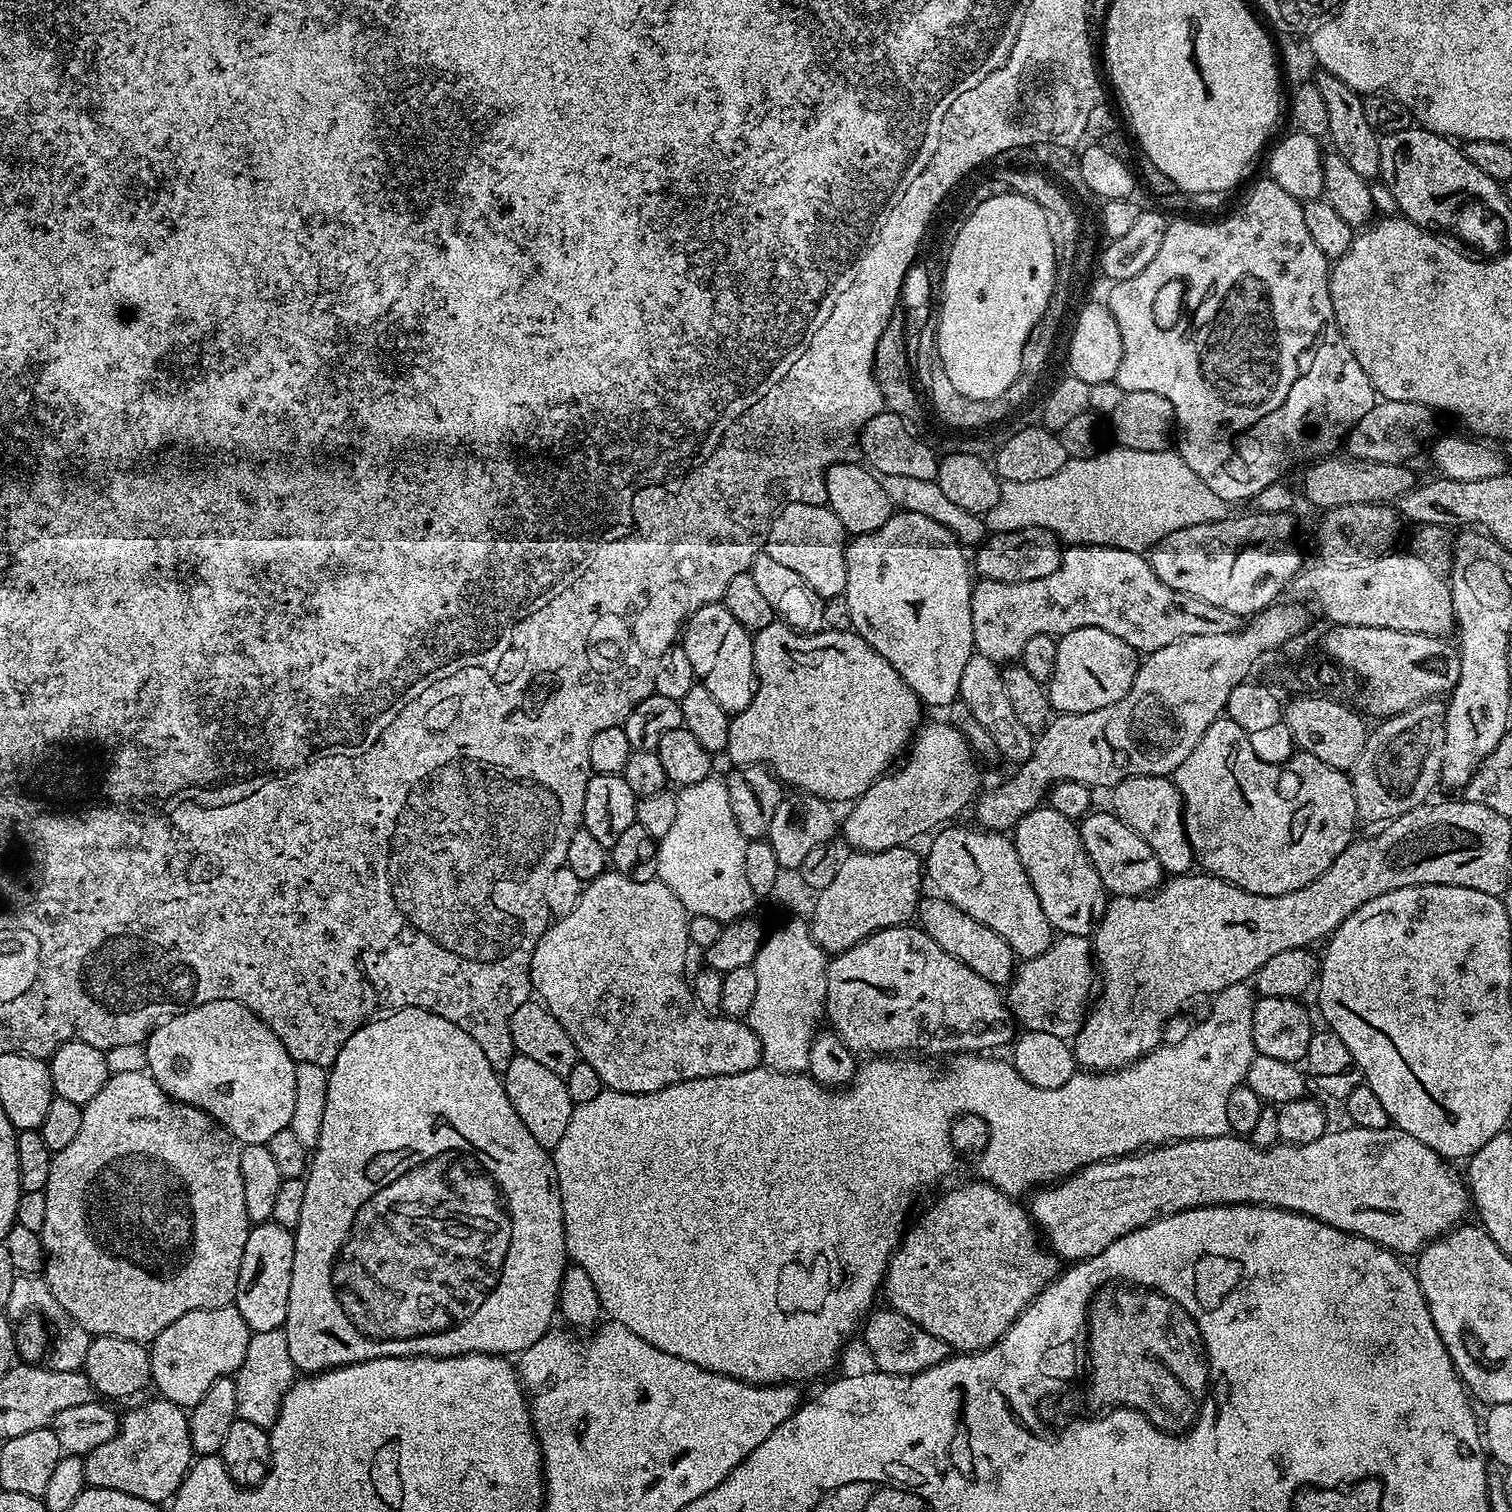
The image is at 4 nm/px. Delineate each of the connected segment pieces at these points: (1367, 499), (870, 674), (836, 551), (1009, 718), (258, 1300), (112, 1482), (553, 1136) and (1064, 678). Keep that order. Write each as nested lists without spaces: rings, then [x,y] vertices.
[[[1320,458],[1311,465],[1312,468],[1304,476],[1304,496],[1312,504],[1317,504],[1320,510],[1337,508],[1343,504],[1388,504],[1399,501],[1402,494],[1406,494],[1418,484],[1418,478],[1404,464],[1387,464],[1386,462],[1368,463],[1364,460],[1343,458]]]
[[[773,622],[770,626],[763,628],[761,632],[755,633],[752,642],[752,663],[754,665],[752,701],[750,706],[746,706],[746,710],[737,712],[731,717],[728,725],[726,756],[729,756],[733,760],[731,763],[736,766],[745,764],[767,766],[776,773],[777,780],[785,785],[793,784],[796,787],[793,789],[799,790],[801,793],[817,796],[829,802],[856,801],[874,781],[879,780],[882,774],[887,773],[893,767],[892,759],[903,747],[904,749],[907,747],[914,731],[921,727],[920,708],[922,709],[922,702],[914,694],[914,690],[910,690],[910,686],[906,686],[906,682],[900,677],[898,670],[894,670],[894,666],[890,666],[890,662],[886,662],[886,658],[878,655],[863,638],[851,630],[846,632],[821,630],[811,634],[798,634],[795,628],[790,628],[783,622]]]
[[[788,502],[785,505],[768,528],[768,556],[794,570],[794,574],[799,574],[802,582],[806,582],[806,586],[814,589],[821,598],[843,596],[848,577],[848,557],[842,522],[838,522],[832,509],[824,504]]]
[[[974,654],[962,670],[959,699],[970,706],[970,711],[975,718],[978,718],[979,725],[990,734],[990,737],[994,738],[995,745],[1004,760],[1023,762],[1032,757],[1033,733],[1028,732],[1014,714],[1014,708],[1006,694],[1001,665],[985,656]]]
[[[275,1222],[255,1225],[246,1238],[246,1250],[242,1254],[242,1266],[238,1270],[238,1286],[234,1307],[246,1322],[249,1333],[262,1330],[281,1330],[286,1322],[286,1310],[290,1310],[290,1278],[294,1274],[294,1242],[293,1229],[283,1228]]]
[[[155,1399],[122,1416],[110,1442],[102,1442],[102,1446],[83,1457],[87,1487],[118,1490],[157,1506],[175,1496],[194,1463],[189,1413],[174,1402]]]
[[[516,1054],[513,1055],[510,1066],[502,1073],[504,1089],[510,1098],[510,1106],[518,1110],[518,1118],[530,1130],[530,1135],[536,1139],[538,1146],[554,1150],[558,1142],[562,1142],[562,1134],[566,1134],[566,1125],[570,1122],[570,1114],[573,1110],[570,1090],[567,1079],[547,1066],[541,1066],[539,1062],[533,1062],[531,1058]]]
[[[1083,628],[1063,636],[1058,643],[1058,662],[1054,662],[1054,674],[1046,685],[1051,707],[1063,714],[1102,710],[1105,704],[1116,704],[1120,697],[1128,693],[1130,682],[1136,677],[1137,657],[1128,655],[1132,655],[1128,644],[1114,634],[1106,634],[1101,628]]]

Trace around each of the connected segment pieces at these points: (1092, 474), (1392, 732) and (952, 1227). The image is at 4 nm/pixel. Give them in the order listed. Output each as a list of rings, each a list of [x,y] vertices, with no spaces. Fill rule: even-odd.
[[[1112,446],[1112,449],[1106,452],[1085,460],[1072,460],[1064,464],[1058,474],[1050,474],[1050,478],[1038,478],[1035,482],[1003,481],[998,502],[994,502],[992,511],[984,513],[982,517],[987,531],[995,534],[1023,528],[1044,528],[1058,538],[1065,541],[1068,539],[1067,543],[1072,546],[1101,544],[1107,548],[1119,546],[1122,550],[1143,553],[1145,549],[1155,548],[1178,528],[1223,520],[1229,515],[1229,505],[1217,501],[1214,490],[1210,490],[1206,482],[1202,482],[1200,476],[1194,474],[1175,451],[1139,452]]]
[[[1439,699],[1423,701],[1411,708],[1405,708],[1379,721],[1377,728],[1368,733],[1368,741],[1359,756],[1356,765],[1350,769],[1350,779],[1354,798],[1356,799],[1356,815],[1361,821],[1380,820],[1387,822],[1397,820],[1402,814],[1421,807],[1429,799],[1432,791],[1440,784],[1443,748],[1446,742],[1445,705]]]
[[[975,1182],[976,1184],[960,1184],[957,1188],[952,1188],[949,1192],[944,1192],[928,1209],[924,1212],[924,1217],[913,1223],[905,1231],[900,1247],[892,1254],[891,1260],[888,1261],[888,1270],[884,1273],[884,1282],[882,1285],[883,1295],[888,1295],[887,1303],[895,1308],[910,1322],[922,1326],[926,1334],[934,1334],[934,1338],[942,1338],[953,1350],[960,1354],[971,1354],[974,1352],[985,1352],[990,1346],[994,1346],[1010,1330],[1010,1326],[1020,1315],[1025,1312],[1029,1304],[1056,1279],[1061,1275],[1062,1264],[1055,1252],[1049,1250],[1042,1243],[1041,1233],[1038,1231],[1031,1215],[1019,1208],[1017,1201],[1001,1192],[999,1188],[987,1182]]]

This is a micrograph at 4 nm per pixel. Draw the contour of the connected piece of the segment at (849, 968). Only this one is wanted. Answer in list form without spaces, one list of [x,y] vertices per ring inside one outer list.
[[[919,926],[875,932],[850,950],[835,953],[827,961],[826,971],[826,1018],[832,1022],[831,1031],[838,1033],[856,1054],[924,1054],[939,1036],[951,1032],[985,1032],[990,1043],[1011,1045],[1018,1032],[1001,989],[974,974],[970,966],[962,966],[958,958],[950,958]]]

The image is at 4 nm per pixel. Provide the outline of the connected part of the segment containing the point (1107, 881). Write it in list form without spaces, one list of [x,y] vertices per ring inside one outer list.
[[[1092,810],[1079,821],[1078,827],[1084,852],[1090,858],[1105,889],[1113,897],[1147,896],[1160,887],[1162,869],[1158,858],[1154,858],[1154,850],[1150,850],[1150,846],[1146,846],[1146,842],[1138,838],[1130,826],[1122,823],[1115,812]]]

